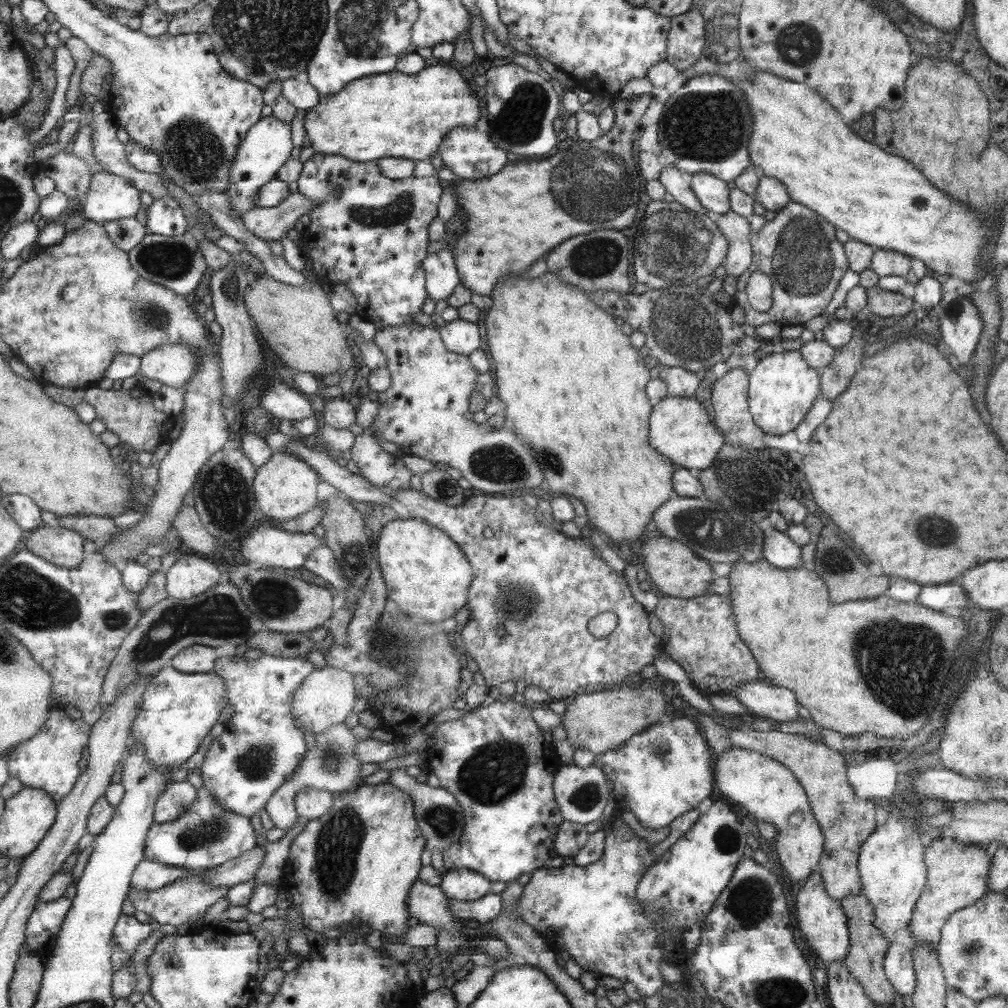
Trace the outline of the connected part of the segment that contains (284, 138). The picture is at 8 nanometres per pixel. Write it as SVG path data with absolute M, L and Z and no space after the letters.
M272 114L259 119L246 134L246 138L238 147L236 160L230 170L228 188L223 192L230 196L230 205L240 214L252 206L252 198L258 188L271 178L276 178L276 173L289 158L289 151L293 148L291 143L290 123L275 118Z

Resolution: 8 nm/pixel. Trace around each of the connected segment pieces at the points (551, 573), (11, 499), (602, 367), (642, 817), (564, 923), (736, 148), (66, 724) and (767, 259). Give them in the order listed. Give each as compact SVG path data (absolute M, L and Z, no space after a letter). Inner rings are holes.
M397 489L394 491L387 490L390 498L399 502L401 506L405 506L408 516L411 519L419 519L426 523L431 523L433 526L439 528L439 530L447 530L447 534L451 534L451 538L455 538L455 542L459 542L459 546L463 546L463 554L467 554L466 558L472 568L473 578L471 578L471 606L467 606L469 610L469 620L466 620L463 625L463 630L459 634L461 642L463 642L463 648L465 652L469 654L469 659L475 661L478 666L478 672L484 678L487 688L496 687L501 682L526 682L526 686L537 686L541 690L549 695L551 700L560 701L565 696L571 696L575 694L579 688L585 688L588 686L590 689L597 689L597 684L609 684L612 682L614 685L620 685L624 680L627 680L625 676L633 675L637 670L641 670L643 666L652 664L657 652L659 652L659 642L657 638L649 632L649 620L647 620L647 614L643 612L641 604L637 604L631 596L629 596L629 588L625 584L625 578L621 576L621 573L613 572L605 561L597 560L595 552L591 550L589 544L585 544L583 540L583 550L581 550L581 540L579 535L567 538L551 528L545 528L536 518L533 516L533 507L529 507L521 497L500 497L493 495L487 495L485 493L477 494L469 498L465 498L461 504L446 505L439 502L436 499L429 498L425 493L420 490L414 489ZM484 528L492 530L493 535L486 538L483 533ZM602 612L613 612L617 616L618 621L615 630L603 638L593 638L589 632L587 632L587 622L593 618L596 614Z
M24 494L4 495L3 506L23 527L23 530L35 531L43 525L41 512L43 509L30 497Z
M549 272L535 278L525 273L503 275L486 302L483 324L488 355L495 364L495 388L515 435L535 454L543 480L553 492L581 500L599 538L637 540L651 513L673 496L676 466L647 444L647 416L653 405L646 394L649 370L631 348L629 336L621 334L611 315L595 306L586 292Z
M683 717L673 720L671 726L649 725L649 728L646 727L639 734L630 736L617 748L602 752L597 766L605 774L605 778L611 786L612 802L616 806L627 806L641 826L651 830L669 826L675 818L696 810L697 804L701 800L705 800L713 790L713 772L711 772L709 747L705 744L704 736L699 732L697 725L693 722L691 724L685 722Z
M616 815L612 817L612 822L608 821L608 823L603 825L601 829L605 832L605 839L603 854L601 854L601 857L598 860L591 864L587 864L586 866L578 866L575 864L566 865L563 863L557 868L545 865L541 868L532 870L527 876L527 882L523 884L522 895L520 896L520 901L517 904L515 911L519 914L519 917L523 922L525 922L525 924L533 927L540 936L547 941L549 946L552 944L559 944L559 948L561 948L561 950L565 950L569 958L574 960L583 971L592 972L597 977L603 975L613 976L613 978L617 978L617 980L621 980L622 982L631 982L631 984L633 984L637 989L638 994L641 995L641 998L644 998L655 994L657 990L661 988L661 985L666 983L659 971L659 966L661 966L659 962L663 962L665 949L681 949L683 945L681 943L671 943L663 935L660 935L660 932L653 925L653 920L647 916L647 910L643 908L643 902L641 902L637 897L637 886L639 885L640 878L647 873L648 868L651 868L655 861L654 858L651 857L649 848L653 848L656 845L650 846L645 842L645 840L636 836L635 832Z
M703 74L686 80L669 96L657 123L656 142L660 147L661 159L688 175L705 173L715 175L715 178L722 179L723 182L735 180L750 168L749 142L753 118L743 94L746 93L738 84L717 74Z
M65 709L51 710L47 722L29 740L20 742L8 753L11 778L23 782L25 788L39 788L51 793L55 802L60 803L81 779L83 750L90 745L93 726L85 719L69 718Z
M790 201L782 209L779 209L771 221L767 221L761 230L751 233L750 241L753 247L754 256L751 266L736 277L736 290L733 299L736 306L743 309L745 314L744 323L749 326L757 327L767 322L775 322L781 327L790 327L803 325L809 319L819 316L821 312L833 299L833 293L837 290L837 285L843 276L843 273L849 268L849 263L845 262L841 242L835 240L835 227L831 226L825 218L813 210L798 202ZM752 272L762 272L766 274L774 286L771 298L775 300L767 312L760 313L751 309L746 300L746 282Z

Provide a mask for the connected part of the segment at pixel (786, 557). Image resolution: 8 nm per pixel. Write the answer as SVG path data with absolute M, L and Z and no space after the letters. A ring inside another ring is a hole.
M770 525L764 526L762 544L762 558L771 566L781 570L794 569L802 562L800 546L784 532L777 531Z

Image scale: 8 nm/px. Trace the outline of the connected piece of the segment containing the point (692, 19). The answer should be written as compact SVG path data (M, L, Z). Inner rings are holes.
M687 10L687 14L671 17L671 28L667 32L667 58L664 58L678 71L689 68L699 58L705 44L703 18L695 10Z

